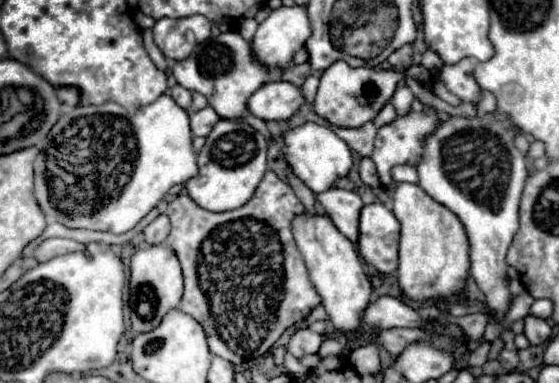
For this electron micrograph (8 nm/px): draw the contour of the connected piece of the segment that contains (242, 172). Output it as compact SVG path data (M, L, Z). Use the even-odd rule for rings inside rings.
M257 133L257 157L249 159L247 163L243 165L235 165L235 167L221 167L219 163L215 163L213 159L209 157L199 157L197 159L197 165L199 165L199 175L189 179L187 181L187 191L189 191L189 197L201 205L203 209L209 209L209 211L229 211L229 209L237 209L241 205L245 205L257 185L261 183L265 171L267 171L267 141Z

